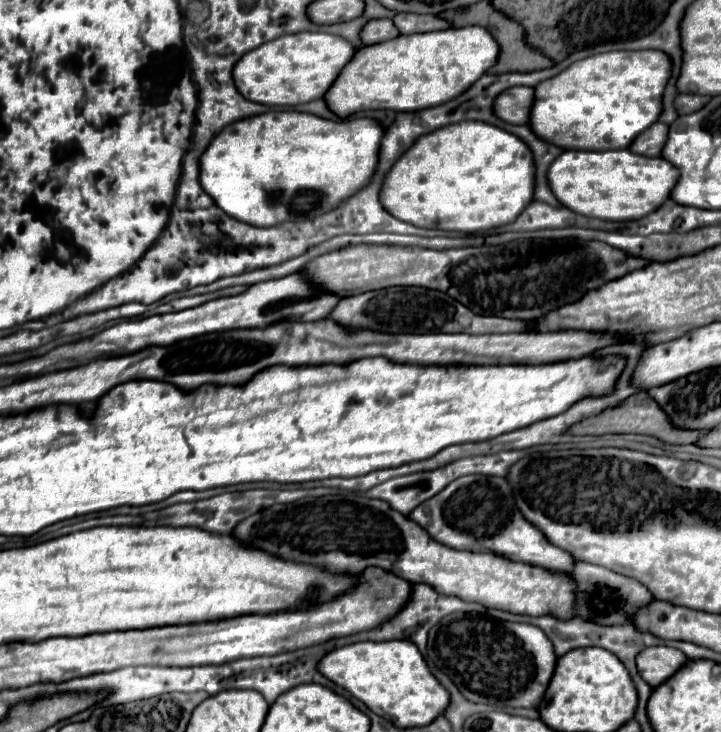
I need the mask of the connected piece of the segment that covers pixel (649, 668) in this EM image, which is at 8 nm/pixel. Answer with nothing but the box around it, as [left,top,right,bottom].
[636,646,688,688]

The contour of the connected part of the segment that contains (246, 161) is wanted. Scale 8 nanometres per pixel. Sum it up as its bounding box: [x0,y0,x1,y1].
[200,110,384,226]

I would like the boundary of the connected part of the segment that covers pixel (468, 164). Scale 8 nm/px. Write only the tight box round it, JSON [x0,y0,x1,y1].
[380,120,536,232]

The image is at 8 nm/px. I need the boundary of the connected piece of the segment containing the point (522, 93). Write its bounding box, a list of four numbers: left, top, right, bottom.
[494,86,534,124]

